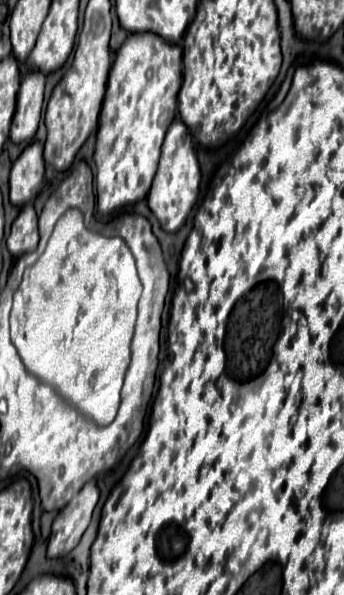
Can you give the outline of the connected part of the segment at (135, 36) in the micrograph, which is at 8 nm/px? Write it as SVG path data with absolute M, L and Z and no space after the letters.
M145 31L131 33L115 55L93 157L97 165L97 209L103 215L141 201L149 193L165 131L177 113L183 67L181 53L179 45L167 43L159 35Z

